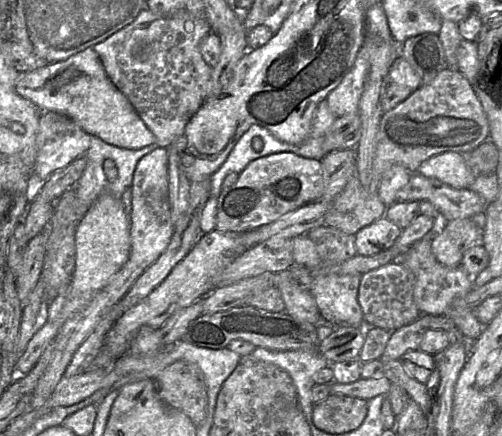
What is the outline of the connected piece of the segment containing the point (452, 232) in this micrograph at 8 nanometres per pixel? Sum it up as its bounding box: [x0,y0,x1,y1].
[431,218,483,267]

